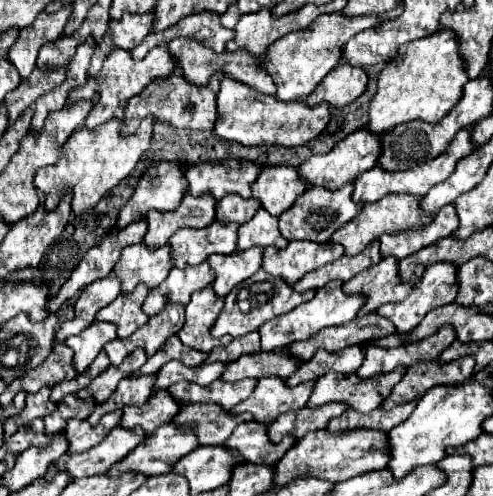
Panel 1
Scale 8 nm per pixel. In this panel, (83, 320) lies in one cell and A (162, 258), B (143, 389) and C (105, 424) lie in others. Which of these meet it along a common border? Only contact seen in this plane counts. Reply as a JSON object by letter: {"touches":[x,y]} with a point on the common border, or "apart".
{"A":{"touches":[118,282]},"B":"apart","C":"apart"}

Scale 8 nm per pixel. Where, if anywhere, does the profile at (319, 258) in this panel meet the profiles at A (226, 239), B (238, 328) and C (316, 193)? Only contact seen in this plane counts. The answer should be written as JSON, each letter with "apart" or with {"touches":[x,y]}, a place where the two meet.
{"A":"apart","B":{"touches":[275,277]},"C":{"touches":[308,240]}}

